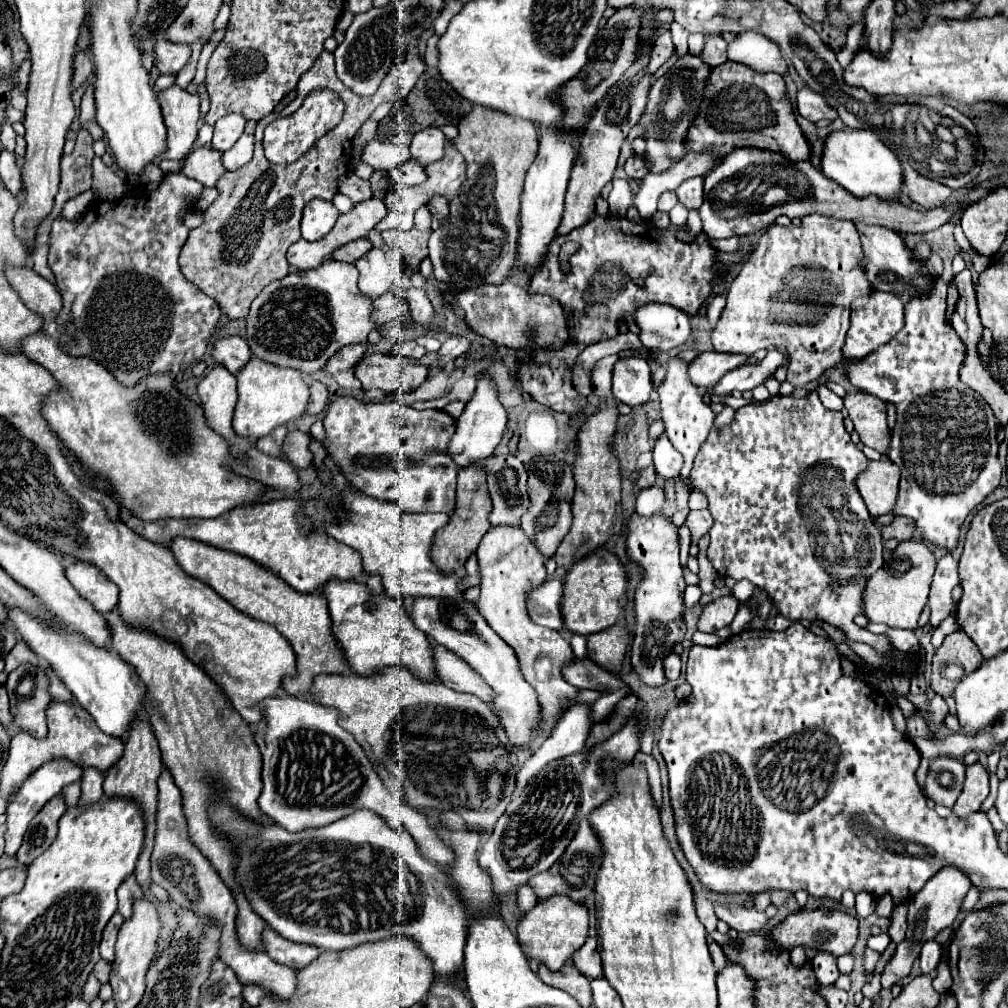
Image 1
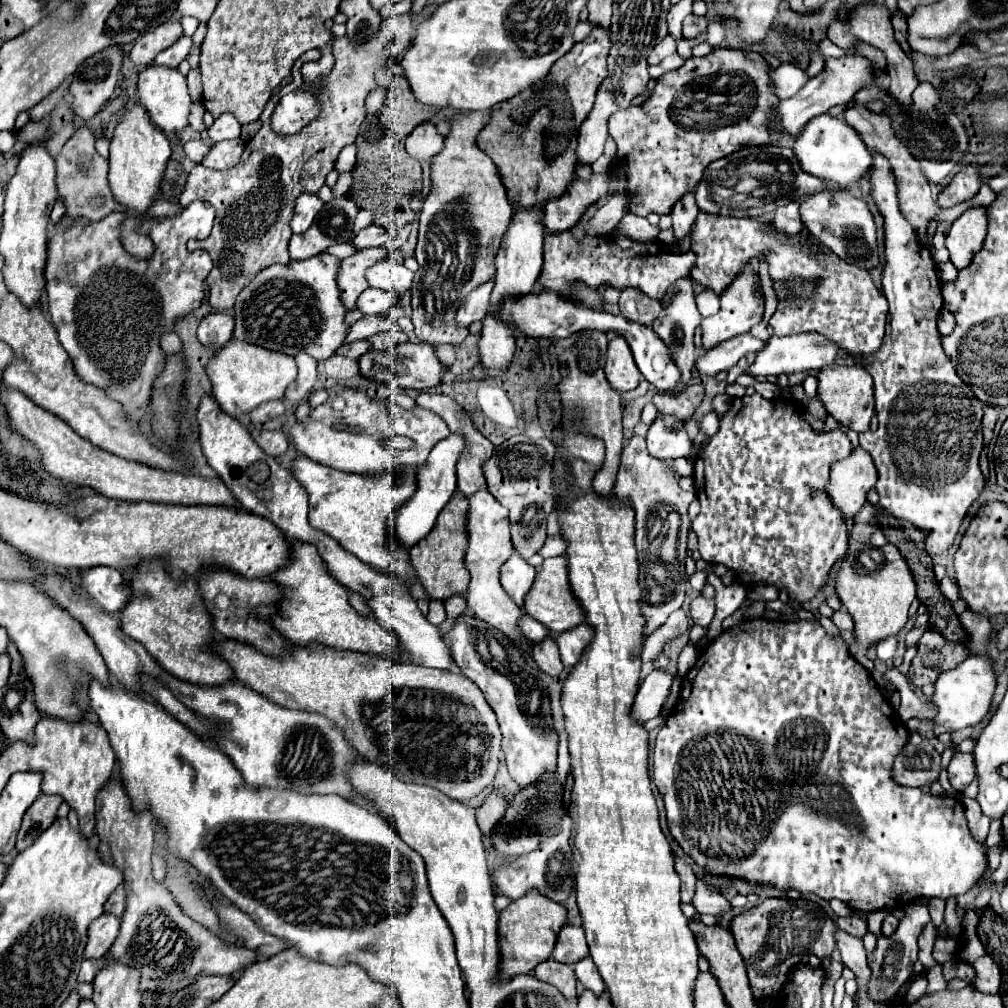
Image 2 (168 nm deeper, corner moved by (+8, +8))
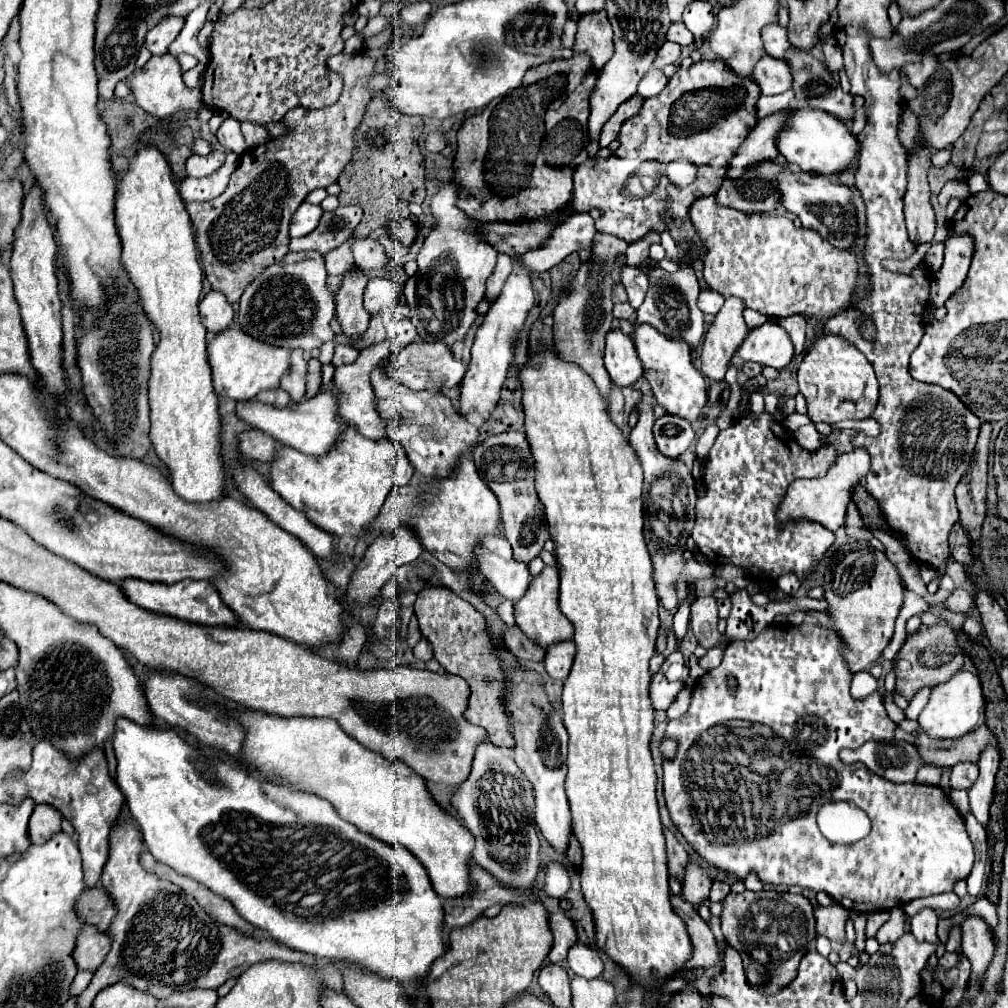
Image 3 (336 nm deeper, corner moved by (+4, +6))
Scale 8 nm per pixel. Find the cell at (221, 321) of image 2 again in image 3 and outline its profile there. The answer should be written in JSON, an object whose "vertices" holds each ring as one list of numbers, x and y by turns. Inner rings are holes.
{"vertices":[[210,291,202,301,200,301,200,317,208,333,220,333,232,325,234,311,228,305,226,297,218,291]]}

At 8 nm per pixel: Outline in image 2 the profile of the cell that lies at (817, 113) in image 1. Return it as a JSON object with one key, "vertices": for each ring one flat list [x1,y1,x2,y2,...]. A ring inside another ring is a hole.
{"vertices":[[782,63,778,69,772,69,770,75,772,75,772,93,778,99,788,99,796,95,808,81,806,73,798,69,794,63]]}

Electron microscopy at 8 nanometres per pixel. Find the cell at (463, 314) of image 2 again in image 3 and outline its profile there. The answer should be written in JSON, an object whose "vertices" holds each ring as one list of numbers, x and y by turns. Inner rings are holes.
{"vertices":[[500,255,498,265,496,265,492,277,488,277,488,283,486,283,486,295,484,295,486,299,494,301,494,299,500,295,502,285,504,285,504,281,506,281,508,273,512,271,510,267,512,267,512,257,508,257,508,255]]}

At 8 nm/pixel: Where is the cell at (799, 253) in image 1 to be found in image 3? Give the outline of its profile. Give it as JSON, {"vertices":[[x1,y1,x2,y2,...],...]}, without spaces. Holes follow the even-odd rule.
{"vertices":[[730,297,724,307,714,317,710,329,702,343,702,373,712,381,722,381,734,351,740,347,748,335,748,325,744,321,744,301]]}

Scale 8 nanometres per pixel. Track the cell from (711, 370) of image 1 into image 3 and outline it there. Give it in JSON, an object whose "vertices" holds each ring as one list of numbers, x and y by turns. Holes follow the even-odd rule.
{"vertices":[[764,323,748,333,736,357,760,365,788,365,794,357,794,345,778,323]]}

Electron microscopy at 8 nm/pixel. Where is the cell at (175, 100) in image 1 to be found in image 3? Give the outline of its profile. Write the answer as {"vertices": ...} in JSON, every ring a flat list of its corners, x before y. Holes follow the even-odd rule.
{"vertices":[[166,53,160,57,150,57,150,61,144,65,142,71,136,71,130,79,130,89,136,97,136,103,150,115,158,117,158,119,168,119,180,111,188,111,194,109,198,111,202,107,200,101,200,89,190,89,184,85,182,81,182,69,178,65,178,61]]}

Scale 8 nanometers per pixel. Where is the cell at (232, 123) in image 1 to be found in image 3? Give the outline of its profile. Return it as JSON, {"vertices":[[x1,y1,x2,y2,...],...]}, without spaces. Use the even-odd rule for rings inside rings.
{"vertices":[[232,117,220,125,220,129,216,131,216,139,226,151,234,151,236,155,242,155,248,149,242,137,242,131,240,131,240,121]]}

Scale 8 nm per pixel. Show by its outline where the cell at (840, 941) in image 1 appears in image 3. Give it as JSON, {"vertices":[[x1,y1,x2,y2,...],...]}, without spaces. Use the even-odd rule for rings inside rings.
{"vertices":[[764,889,760,893,730,893,724,899,722,933,726,943,740,953,748,981,764,993,776,993,796,977,800,959,816,945,814,907,804,895,792,895,788,891]]}

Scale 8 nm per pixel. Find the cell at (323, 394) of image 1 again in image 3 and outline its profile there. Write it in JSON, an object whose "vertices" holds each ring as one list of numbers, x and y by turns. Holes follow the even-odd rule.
{"vertices":[[294,349,290,355,290,371,280,381,280,387,290,395,292,403,302,401,306,393,306,377,308,377,308,361,300,349]]}

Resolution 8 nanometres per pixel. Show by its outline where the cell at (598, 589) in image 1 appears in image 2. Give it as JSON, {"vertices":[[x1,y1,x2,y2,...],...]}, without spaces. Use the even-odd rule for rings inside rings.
{"vertices":[[566,555,560,557,552,557,552,559,544,559,544,563,540,565,534,585,528,591,526,599,524,599,524,613,532,619,536,619,538,623,542,623,548,631,552,633,564,633,576,625,580,625,584,621,582,609,576,603,574,595,570,593,570,585,568,585,568,569,566,569]]}

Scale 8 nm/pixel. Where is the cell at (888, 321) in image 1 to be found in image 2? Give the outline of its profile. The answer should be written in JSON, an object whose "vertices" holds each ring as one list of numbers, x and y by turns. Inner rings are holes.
{"vertices":[[698,211,690,239,690,249,696,255,690,277,718,295,746,269,752,259,768,263,772,283,782,285,778,309,770,317,770,327,776,335,816,331,852,355,870,355,882,345,888,313,886,297,874,287,868,271,844,263,844,259,832,255,814,239,804,237,802,233,790,237,756,219,718,217,708,215,706,211],[804,281,816,285,812,293,804,289]]}

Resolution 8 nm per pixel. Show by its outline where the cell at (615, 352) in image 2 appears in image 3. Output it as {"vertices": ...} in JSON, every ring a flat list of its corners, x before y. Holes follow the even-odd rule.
{"vertices":[[612,329,606,337,606,371,612,377,612,383,620,389,634,385,642,377,642,365,636,357,630,335,624,335,620,329]]}

